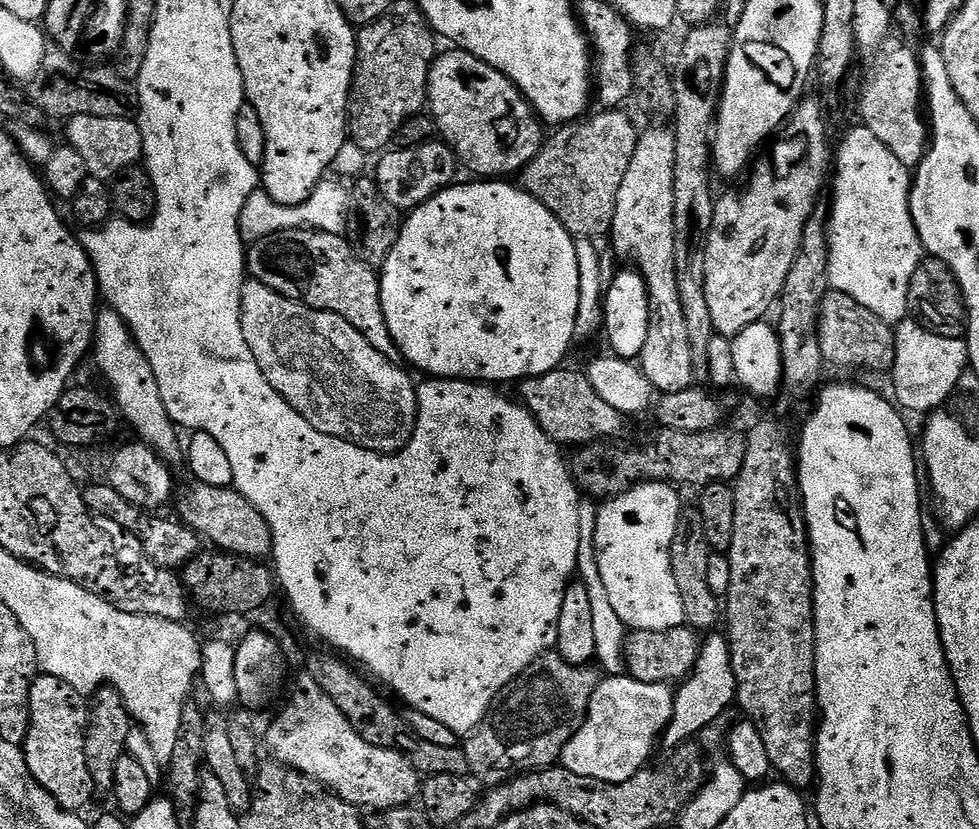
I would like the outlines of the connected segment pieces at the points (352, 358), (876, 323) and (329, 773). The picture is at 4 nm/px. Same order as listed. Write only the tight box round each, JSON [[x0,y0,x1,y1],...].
[[240,278,418,454],[820,290,895,373],[268,674,422,810]]

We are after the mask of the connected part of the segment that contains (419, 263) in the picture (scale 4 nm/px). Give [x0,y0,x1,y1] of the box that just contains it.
[379,178,578,386]

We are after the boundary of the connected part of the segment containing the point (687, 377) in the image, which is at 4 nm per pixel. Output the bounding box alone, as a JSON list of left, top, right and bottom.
[610,126,694,393]

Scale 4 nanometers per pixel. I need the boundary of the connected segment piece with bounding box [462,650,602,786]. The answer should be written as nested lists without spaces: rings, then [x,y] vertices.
[[[549,650],[538,657],[517,680],[511,680],[488,709],[484,721],[463,741],[471,779],[476,782],[481,780],[484,786],[495,786],[505,784],[513,776],[520,776],[524,772],[538,772],[542,768],[553,767],[559,761],[566,742],[578,734],[586,718],[590,698],[602,679],[601,673],[595,670],[592,666],[574,666],[566,662],[559,652]]]

